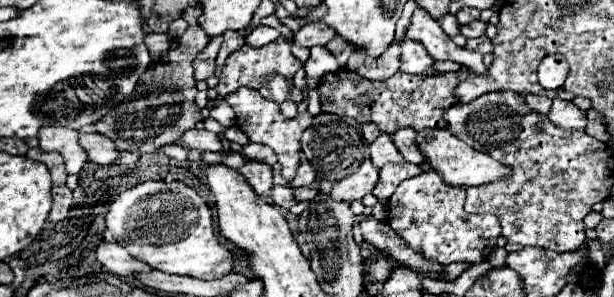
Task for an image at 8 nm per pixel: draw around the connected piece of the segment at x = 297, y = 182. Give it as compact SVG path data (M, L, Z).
M301 161L299 169L297 169L297 177L291 181L291 185L297 189L297 187L307 187L315 181L315 171L311 169L309 161Z

